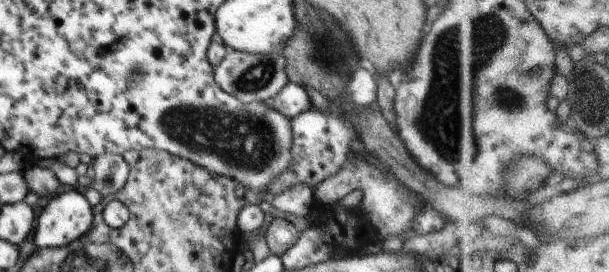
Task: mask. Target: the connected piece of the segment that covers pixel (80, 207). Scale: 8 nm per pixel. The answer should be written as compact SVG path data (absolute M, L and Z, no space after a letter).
M78 190L64 192L54 196L40 214L38 222L33 237L37 248L63 247L90 230L92 206Z

